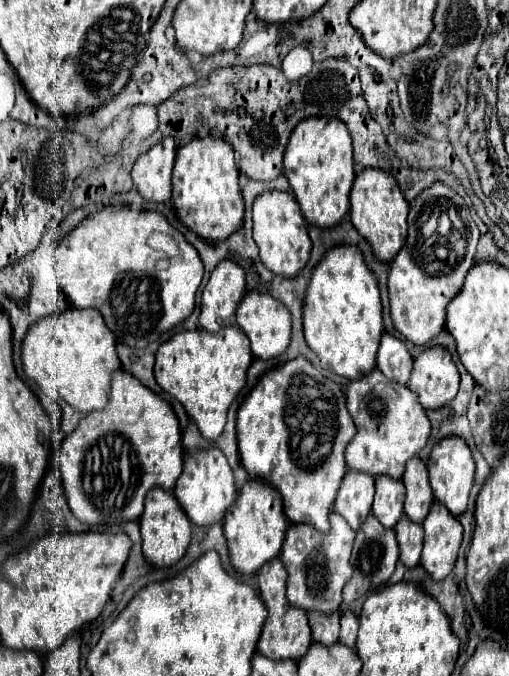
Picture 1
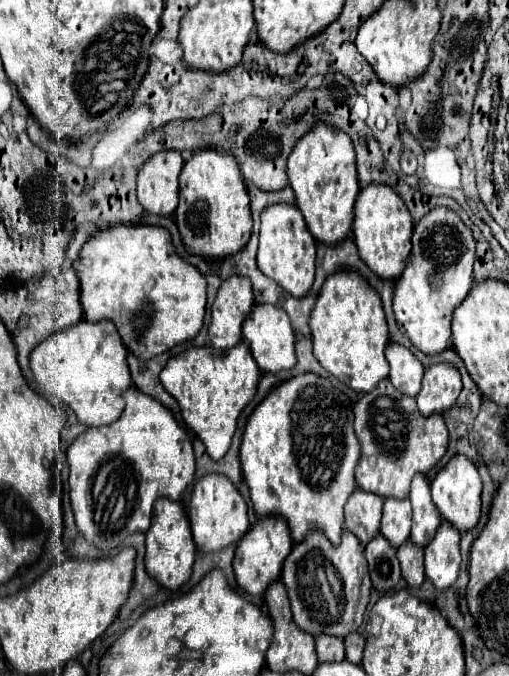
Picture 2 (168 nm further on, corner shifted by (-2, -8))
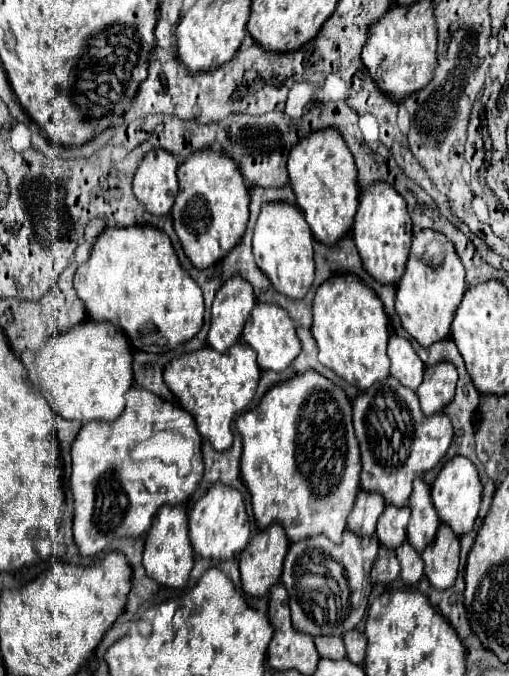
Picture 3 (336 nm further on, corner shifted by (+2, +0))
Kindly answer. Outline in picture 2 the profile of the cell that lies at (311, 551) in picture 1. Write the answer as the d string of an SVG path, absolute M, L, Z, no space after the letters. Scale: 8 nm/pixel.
M344 529L342 531L342 541L340 545L332 545L320 531L312 531L310 535L306 535L306 539L302 543L296 543L290 551L290 555L284 561L282 567L282 581L286 583L288 595L290 595L290 603L292 603L292 617L294 623L310 633L310 635L334 635L334 637L346 637L350 631L356 631L364 619L364 611L368 605L368 595L370 595L370 579L364 577L366 571L366 559L362 555L364 547L358 541L358 537Z

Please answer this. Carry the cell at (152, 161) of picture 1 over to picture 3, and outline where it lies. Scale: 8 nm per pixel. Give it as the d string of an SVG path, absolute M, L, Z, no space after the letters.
M154 149L142 159L134 175L134 195L148 213L158 217L170 213L178 193L176 169L178 161L164 149Z

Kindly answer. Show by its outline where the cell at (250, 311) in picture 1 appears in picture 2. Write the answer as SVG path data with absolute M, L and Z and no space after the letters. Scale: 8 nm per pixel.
M254 305L250 315L244 319L242 335L244 335L244 341L248 343L248 347L254 355L254 361L258 363L258 367L264 373L278 373L282 369L294 367L294 363L296 363L296 355L294 355L296 335L294 335L294 329L290 325L290 319L288 319L286 311L282 311L282 307L278 307L278 305Z

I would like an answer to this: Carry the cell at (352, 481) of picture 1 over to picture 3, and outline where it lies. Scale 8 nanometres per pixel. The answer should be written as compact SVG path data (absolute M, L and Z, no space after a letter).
M360 491L356 505L348 519L348 529L356 535L374 535L376 521L382 515L384 507L386 507L386 503L384 503L382 495Z

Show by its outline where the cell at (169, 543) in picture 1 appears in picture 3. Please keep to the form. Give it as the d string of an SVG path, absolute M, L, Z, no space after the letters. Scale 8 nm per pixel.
M162 505L158 515L154 515L154 523L146 535L144 547L144 569L146 575L152 577L158 585L182 589L188 583L190 571L194 565L194 549L188 539L188 513L184 505Z

